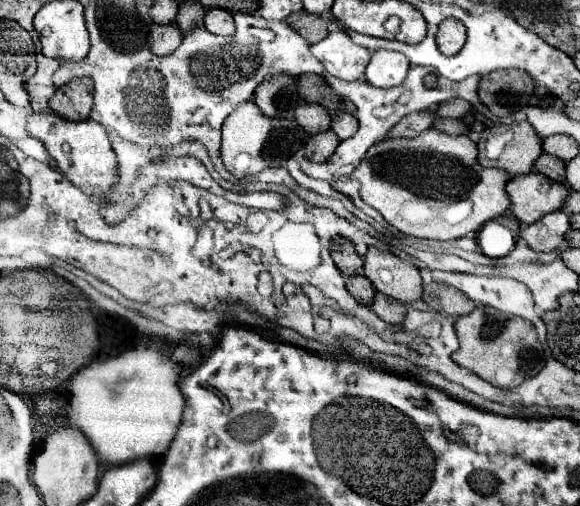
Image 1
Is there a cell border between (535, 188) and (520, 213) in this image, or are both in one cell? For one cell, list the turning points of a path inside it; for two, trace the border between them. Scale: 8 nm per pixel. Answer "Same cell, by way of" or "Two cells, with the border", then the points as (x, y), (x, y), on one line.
Same cell, by way of (525, 198)

